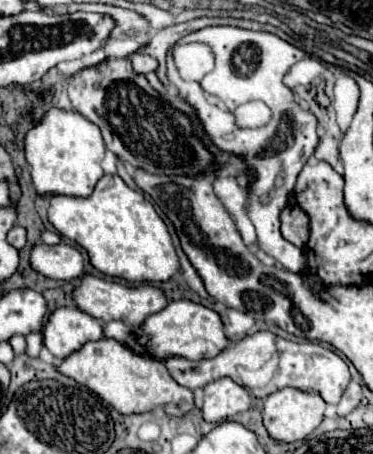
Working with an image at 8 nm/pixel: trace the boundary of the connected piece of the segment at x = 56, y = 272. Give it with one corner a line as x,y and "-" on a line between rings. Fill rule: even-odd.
37,245
31,251
31,265
49,279
69,281
83,273
83,255
73,245

